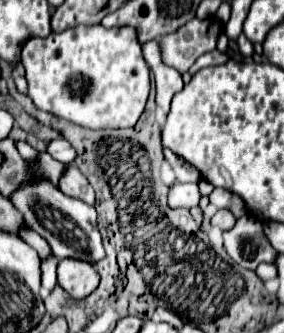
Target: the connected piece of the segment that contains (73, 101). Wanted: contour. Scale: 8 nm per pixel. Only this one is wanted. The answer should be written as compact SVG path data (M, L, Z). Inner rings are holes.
M78 26L74 30L52 32L48 38L32 38L22 48L22 64L26 68L28 96L32 102L58 118L70 120L78 126L92 130L130 128L144 112L150 92L150 68L142 58L140 42L132 28L104 28L104 26Z

